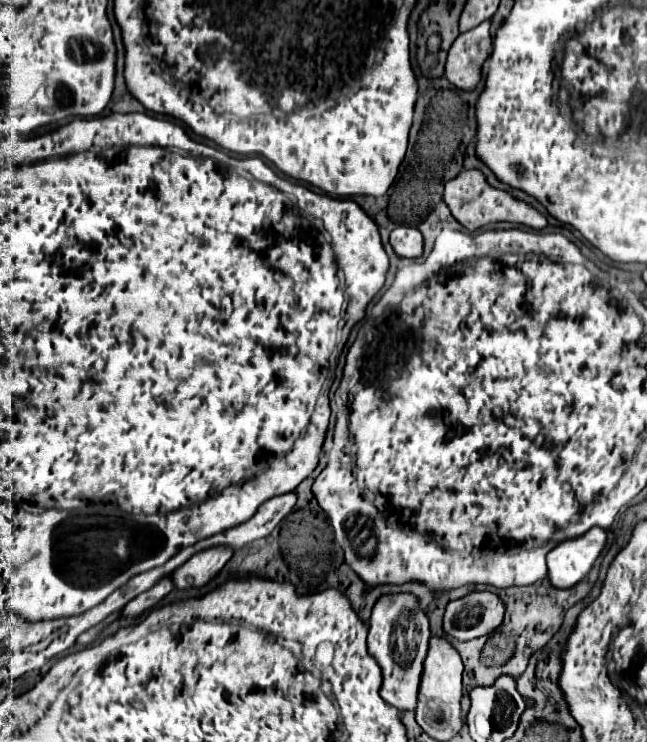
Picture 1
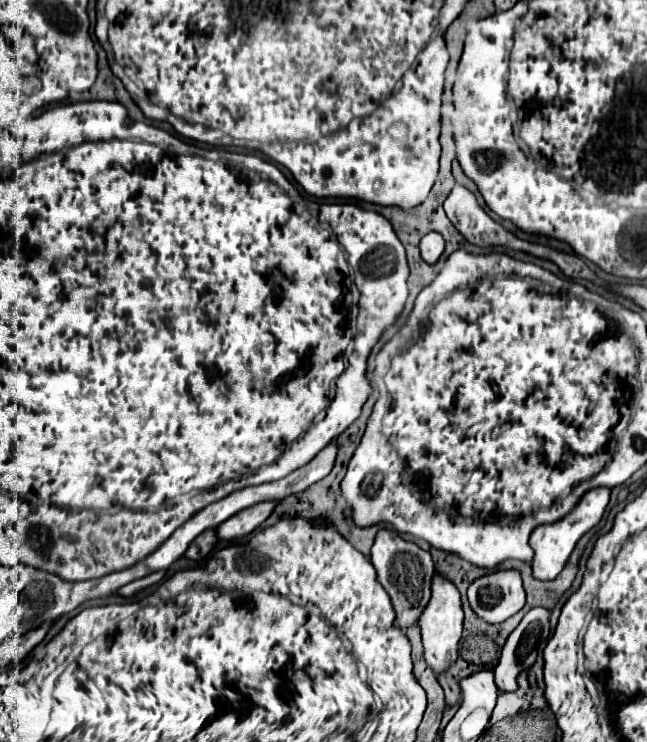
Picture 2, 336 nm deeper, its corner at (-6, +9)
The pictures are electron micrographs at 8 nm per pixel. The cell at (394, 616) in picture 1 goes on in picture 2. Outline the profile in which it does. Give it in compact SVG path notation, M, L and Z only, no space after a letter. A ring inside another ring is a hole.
M380 530L376 536L376 542L372 546L372 566L376 568L378 582L384 586L384 590L392 598L392 606L396 612L394 626L400 630L406 630L414 624L418 624L422 612L426 610L430 596L432 596L432 578L434 578L434 564L432 556L418 548L412 542L402 540L396 532Z

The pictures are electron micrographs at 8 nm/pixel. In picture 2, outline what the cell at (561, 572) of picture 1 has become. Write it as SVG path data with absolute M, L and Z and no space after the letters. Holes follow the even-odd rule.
M596 488L596 490L590 490L588 494L584 494L584 498L580 500L580 506L576 506L576 510L572 510L572 514L568 514L568 518L562 518L560 522L554 522L554 524L544 524L544 526L538 526L534 532L532 532L532 538L530 538L530 546L534 548L536 556L532 560L532 568L534 568L534 578L538 580L554 580L562 568L566 566L576 542L588 532L592 530L604 516L604 510L608 506L608 498L610 498L610 490L608 488Z

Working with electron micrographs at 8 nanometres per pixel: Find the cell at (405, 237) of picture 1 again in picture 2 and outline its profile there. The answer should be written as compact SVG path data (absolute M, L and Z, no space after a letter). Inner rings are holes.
M428 232L420 240L420 252L428 264L434 264L440 258L440 254L444 252L444 238L438 232Z

